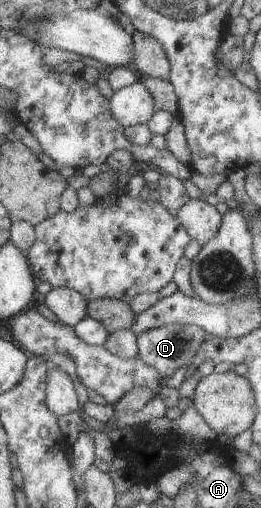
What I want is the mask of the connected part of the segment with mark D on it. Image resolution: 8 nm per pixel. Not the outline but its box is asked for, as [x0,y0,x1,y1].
[136,322,206,379]

